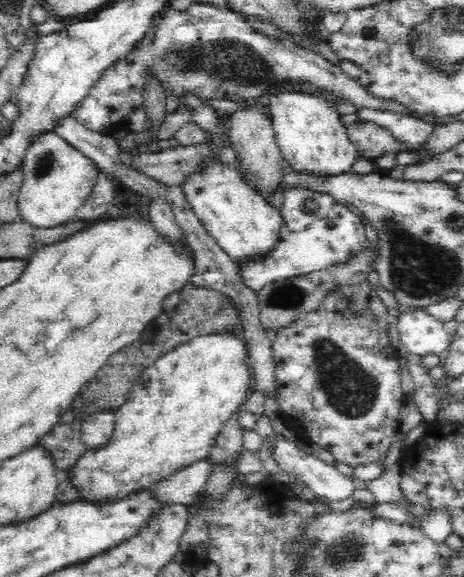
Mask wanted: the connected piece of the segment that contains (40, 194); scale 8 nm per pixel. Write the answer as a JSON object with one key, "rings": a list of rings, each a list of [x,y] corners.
{"rings":[[[54,131],[33,141],[20,169],[24,181],[18,195],[19,218],[34,228],[41,229],[54,228],[71,221],[87,201],[97,179],[96,163]]]}

